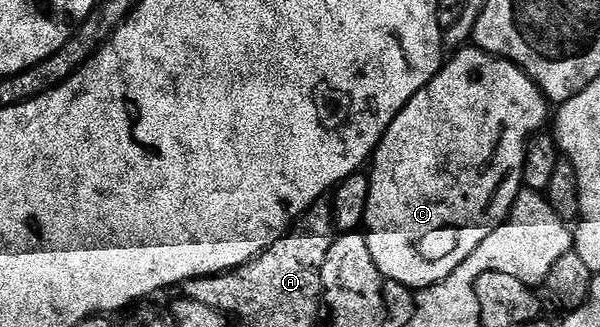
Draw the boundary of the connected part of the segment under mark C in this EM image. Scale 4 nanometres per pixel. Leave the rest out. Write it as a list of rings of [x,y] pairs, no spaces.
[[[477,46],[459,48],[451,56],[396,114],[368,164],[370,189],[364,221],[368,250],[383,281],[400,282],[415,290],[448,278],[492,230],[505,222],[523,187],[526,144],[548,124],[546,97],[511,60],[501,60]]]

